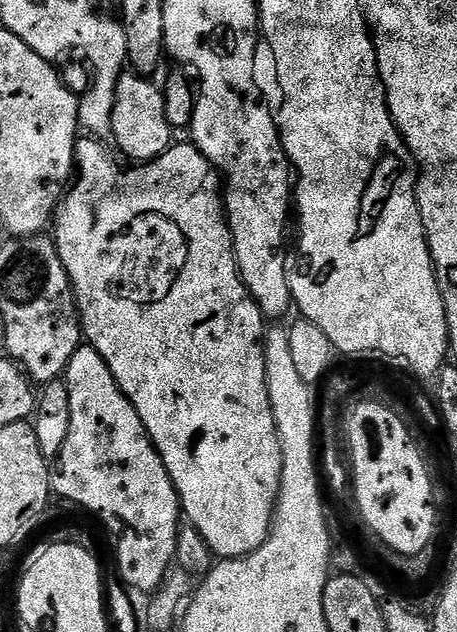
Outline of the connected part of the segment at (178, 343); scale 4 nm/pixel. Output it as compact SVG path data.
M92 135L82 136L78 140L75 180L68 186L55 213L55 240L59 259L73 285L73 296L77 299L77 312L81 314L84 340L106 361L111 375L115 375L115 383L119 383L135 411L139 411L139 419L143 419L153 446L159 451L173 485L177 488L188 524L197 529L199 535L203 535L214 558L248 557L269 538L273 515L277 511L277 502L281 496L281 476L284 473L285 460L281 436L267 391L264 342L267 318L239 275L237 256L233 250L233 236L225 216L222 182L211 162L192 143L174 144L161 156L140 167L133 167L137 169L123 174L122 177L116 163L109 158L108 151L101 144L102 142Z

